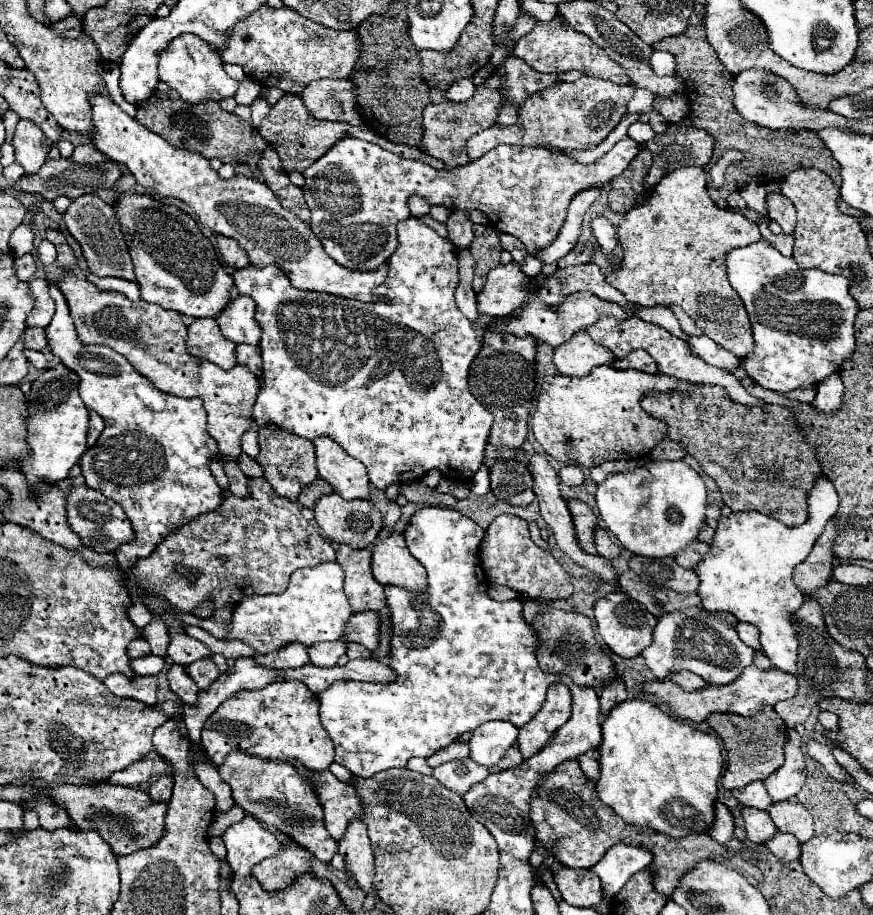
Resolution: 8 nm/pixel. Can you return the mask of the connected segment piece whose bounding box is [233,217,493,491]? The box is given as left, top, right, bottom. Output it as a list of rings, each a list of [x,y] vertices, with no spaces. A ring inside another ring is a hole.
[[[409,217],[405,221],[397,223],[397,237],[399,237],[399,245],[395,249],[395,253],[389,257],[389,275],[387,279],[377,287],[379,295],[385,295],[391,299],[391,303],[369,303],[363,309],[355,309],[355,305],[343,307],[339,309],[339,299],[327,293],[317,293],[317,291],[297,291],[295,287],[291,287],[289,279],[285,277],[285,273],[281,273],[281,269],[277,269],[275,265],[269,265],[265,269],[257,269],[257,267],[245,267],[233,273],[235,279],[235,287],[239,289],[239,293],[247,293],[255,299],[257,309],[255,309],[255,321],[261,327],[261,341],[259,341],[259,349],[261,349],[261,357],[263,357],[263,365],[279,365],[279,373],[271,375],[275,379],[267,379],[261,387],[261,393],[255,401],[255,409],[253,409],[253,419],[259,427],[265,425],[275,425],[281,431],[287,433],[295,433],[299,437],[305,439],[317,439],[317,437],[331,437],[335,439],[341,447],[357,447],[357,457],[361,457],[361,461],[365,463],[367,471],[369,471],[369,481],[377,487],[377,489],[387,489],[389,485],[401,485],[401,483],[409,483],[415,479],[421,479],[427,471],[437,469],[441,471],[443,477],[455,479],[455,481],[463,481],[468,483],[473,479],[473,475],[479,471],[481,463],[483,463],[483,449],[487,445],[489,433],[491,433],[491,425],[493,425],[493,415],[471,395],[469,391],[469,367],[471,361],[475,359],[475,355],[481,349],[481,339],[477,339],[475,329],[471,327],[471,321],[457,309],[455,305],[455,287],[457,287],[457,255],[455,255],[455,247],[439,237],[431,227],[427,227],[421,219]]]

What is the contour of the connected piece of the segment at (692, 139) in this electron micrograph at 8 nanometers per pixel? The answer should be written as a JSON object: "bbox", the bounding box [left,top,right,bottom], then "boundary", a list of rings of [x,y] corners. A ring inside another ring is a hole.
{"bbox":[645,121,713,189],"boundary":[[[681,121],[681,123],[671,123],[667,127],[665,133],[655,135],[651,141],[645,143],[645,147],[653,153],[653,165],[645,177],[645,187],[653,189],[667,173],[687,167],[687,165],[697,165],[697,167],[705,167],[711,159],[713,153],[713,137],[709,137],[709,133],[705,133],[703,129],[697,129],[691,125],[691,121]]]}

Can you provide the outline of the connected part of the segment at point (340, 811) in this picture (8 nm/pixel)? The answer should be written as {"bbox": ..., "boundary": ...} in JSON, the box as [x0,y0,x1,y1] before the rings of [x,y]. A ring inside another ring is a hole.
{"bbox":[291,761,361,841],"boundary":[[[291,761],[291,765],[313,785],[313,791],[325,813],[325,829],[335,841],[339,841],[347,829],[347,823],[351,819],[361,819],[361,803],[355,789],[349,783],[339,781],[329,769],[311,771],[299,761]]]}

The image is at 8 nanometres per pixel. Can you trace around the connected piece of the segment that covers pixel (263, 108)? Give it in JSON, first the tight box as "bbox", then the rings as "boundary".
{"bbox":[251,99,269,129],"boundary":[[[255,99],[253,103],[251,103],[251,121],[253,121],[253,125],[255,125],[255,129],[259,127],[259,123],[263,121],[263,117],[269,113],[269,103],[265,101],[265,99]]]}

